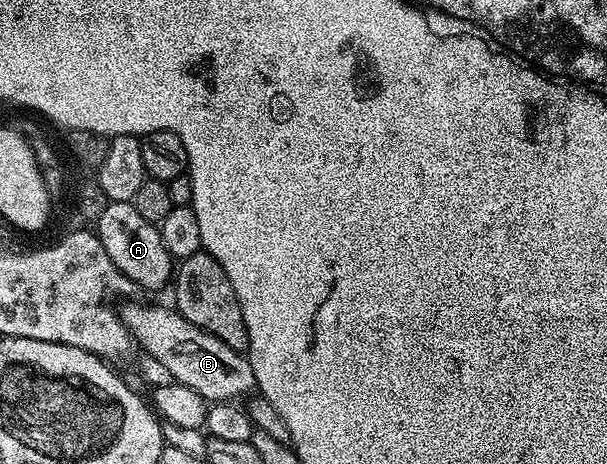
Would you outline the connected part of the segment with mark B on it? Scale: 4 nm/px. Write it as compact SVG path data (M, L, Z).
M135 301L124 302L127 304L118 308L120 319L136 344L173 373L175 382L189 385L189 389L193 389L193 393L201 393L208 404L239 401L242 395L250 396L256 390L256 378L246 354L230 349L220 338L185 321L185 317L174 306L158 307L155 303L131 302Z

